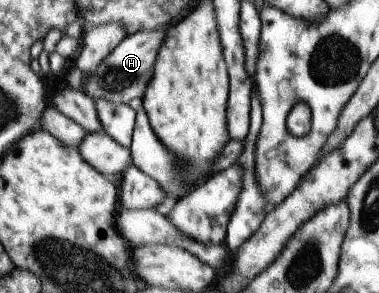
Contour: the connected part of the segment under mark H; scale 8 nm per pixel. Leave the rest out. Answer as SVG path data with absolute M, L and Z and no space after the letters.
M158 28L158 31L138 32L132 35L127 35L110 51L110 55L106 55L102 59L102 63L94 69L92 73L83 75L83 84L81 92L88 95L92 102L96 99L106 99L112 103L128 104L132 99L141 99L152 77L154 71L154 61L156 61L156 51L160 47L164 39L164 31Z

